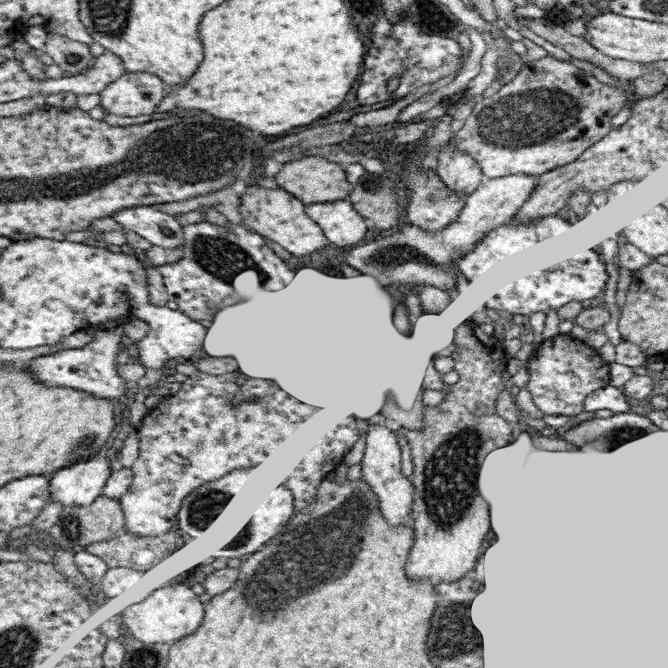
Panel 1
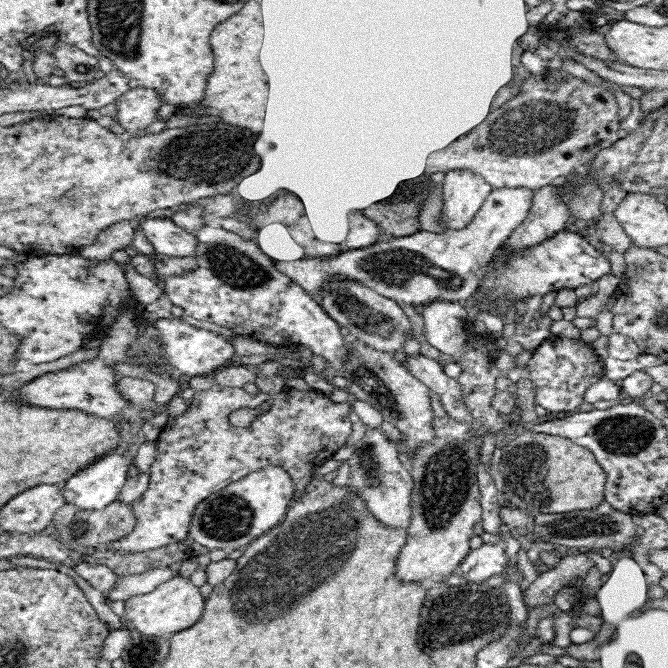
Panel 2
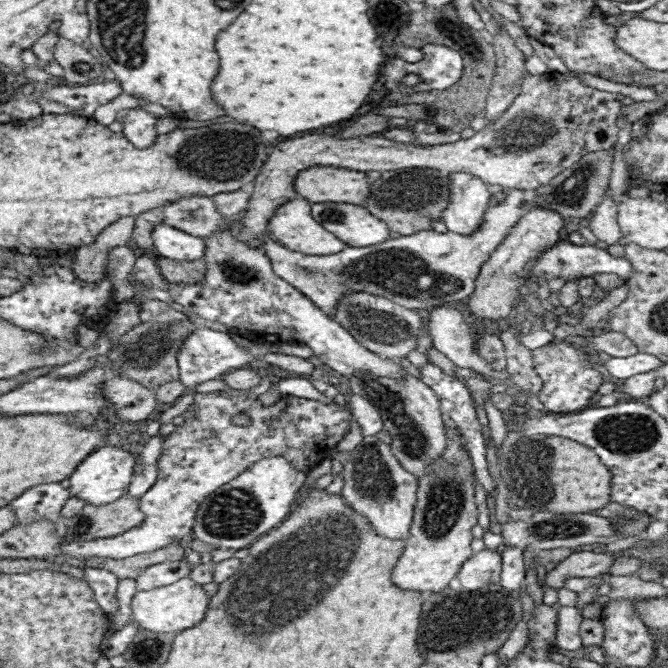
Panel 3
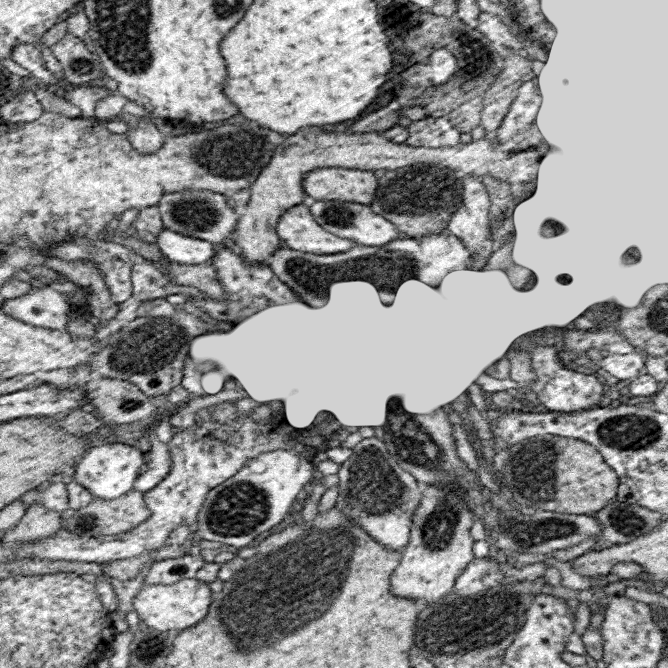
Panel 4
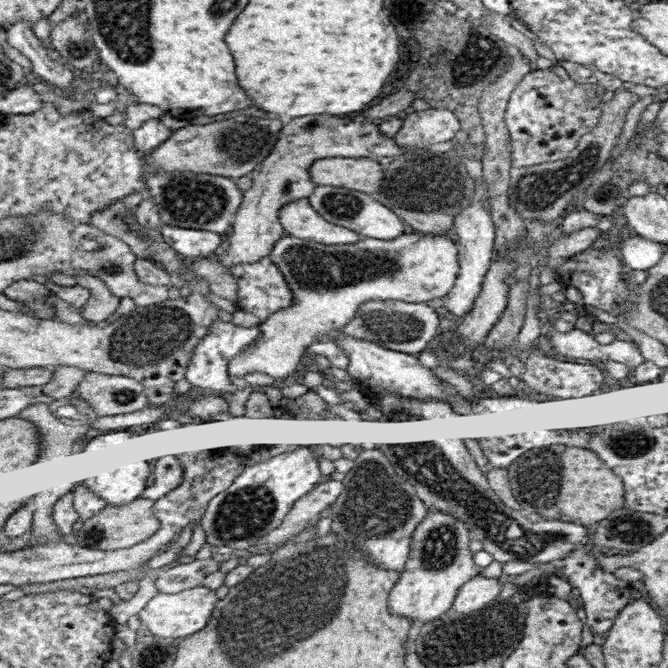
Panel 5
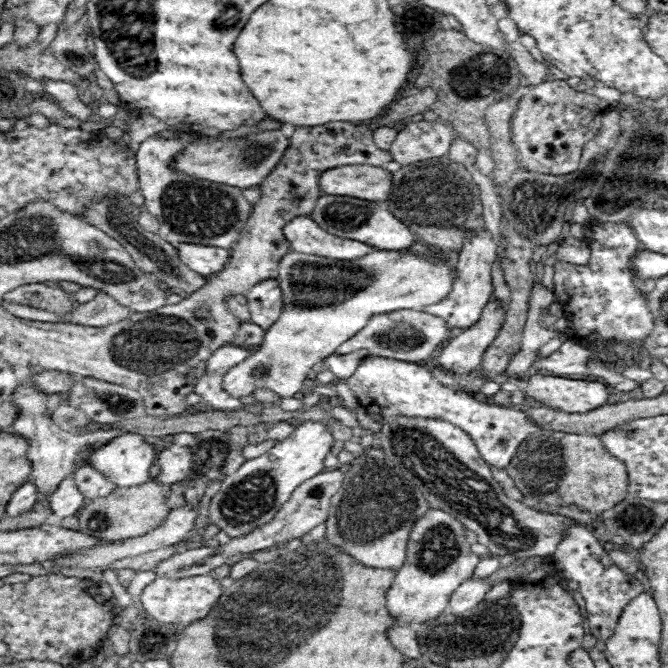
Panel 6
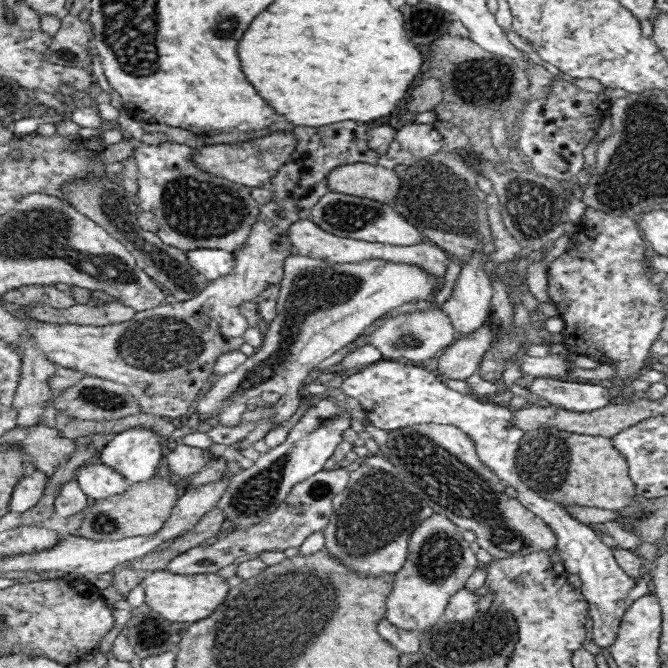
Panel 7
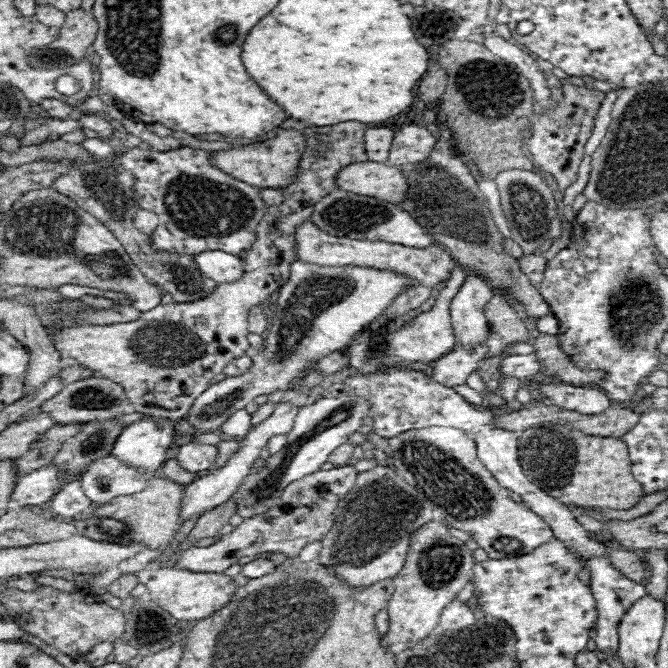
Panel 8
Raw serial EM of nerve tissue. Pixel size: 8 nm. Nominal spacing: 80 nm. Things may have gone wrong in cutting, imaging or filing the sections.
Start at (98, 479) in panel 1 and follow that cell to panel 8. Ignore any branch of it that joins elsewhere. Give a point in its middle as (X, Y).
(144, 446)

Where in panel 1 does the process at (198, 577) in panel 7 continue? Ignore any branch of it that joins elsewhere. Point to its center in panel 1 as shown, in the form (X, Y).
(173, 612)

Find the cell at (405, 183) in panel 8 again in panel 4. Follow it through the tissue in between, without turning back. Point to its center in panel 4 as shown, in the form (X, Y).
(322, 185)

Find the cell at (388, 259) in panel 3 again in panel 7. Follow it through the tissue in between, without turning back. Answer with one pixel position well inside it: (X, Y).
(324, 306)

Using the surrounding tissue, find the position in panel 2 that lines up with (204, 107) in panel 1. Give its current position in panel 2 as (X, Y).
(209, 114)

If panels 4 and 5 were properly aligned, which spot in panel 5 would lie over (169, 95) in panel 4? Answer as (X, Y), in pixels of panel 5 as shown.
(167, 84)

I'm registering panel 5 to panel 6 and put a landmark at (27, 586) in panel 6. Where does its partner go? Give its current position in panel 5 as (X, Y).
(30, 605)

